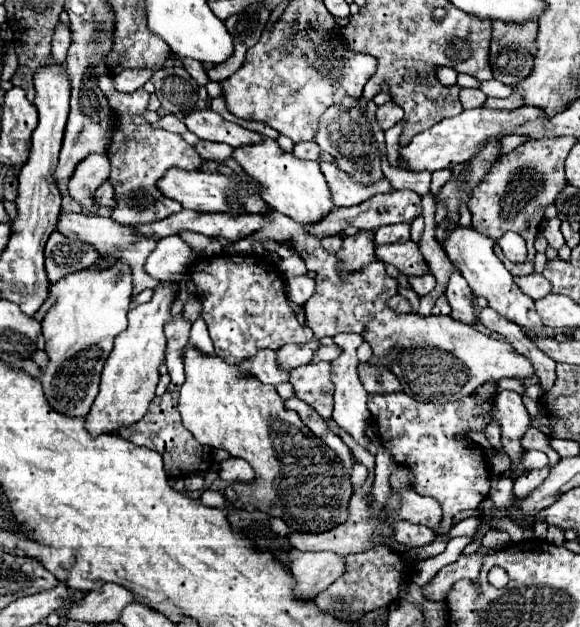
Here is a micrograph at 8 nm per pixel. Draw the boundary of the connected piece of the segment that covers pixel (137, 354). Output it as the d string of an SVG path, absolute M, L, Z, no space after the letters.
M164 282L164 286L154 290L154 298L148 304L138 304L128 312L128 328L116 338L114 350L108 356L104 370L102 370L102 382L100 392L84 418L86 430L92 436L100 434L118 434L122 428L138 422L146 410L150 400L156 392L156 382L160 378L158 366L164 362L164 350L166 350L166 336L164 336L164 324L172 320L170 306L174 302L174 290L172 282Z

